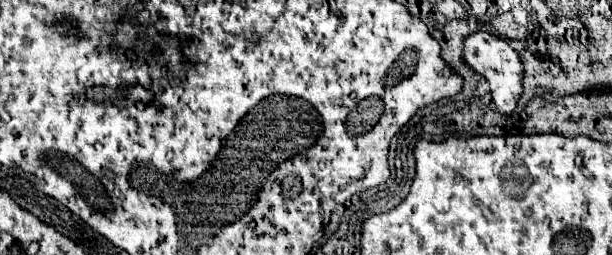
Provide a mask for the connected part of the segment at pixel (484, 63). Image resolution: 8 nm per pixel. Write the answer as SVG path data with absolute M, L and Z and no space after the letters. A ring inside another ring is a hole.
M475 32L465 38L465 52L463 52L465 62L479 72L489 88L493 102L501 114L511 114L517 106L517 98L521 96L521 80L523 80L523 66L519 60L519 54L499 36L493 36L489 32Z

